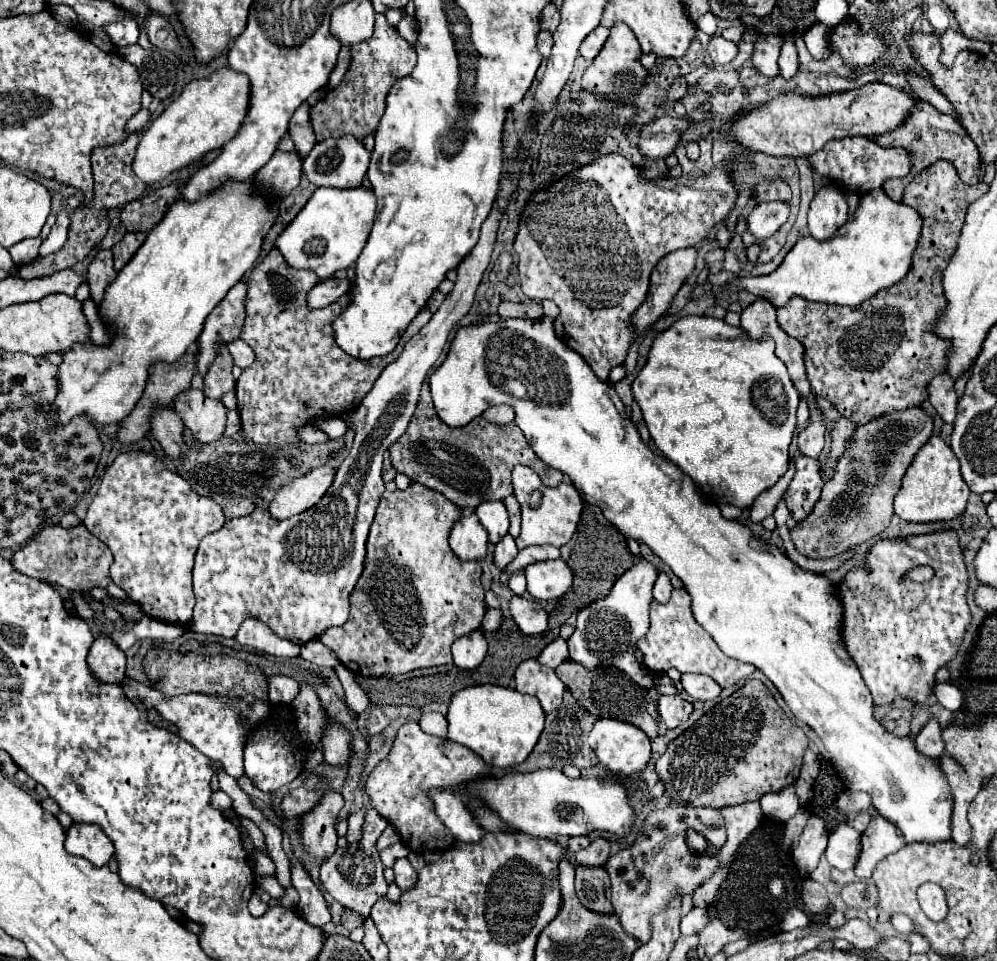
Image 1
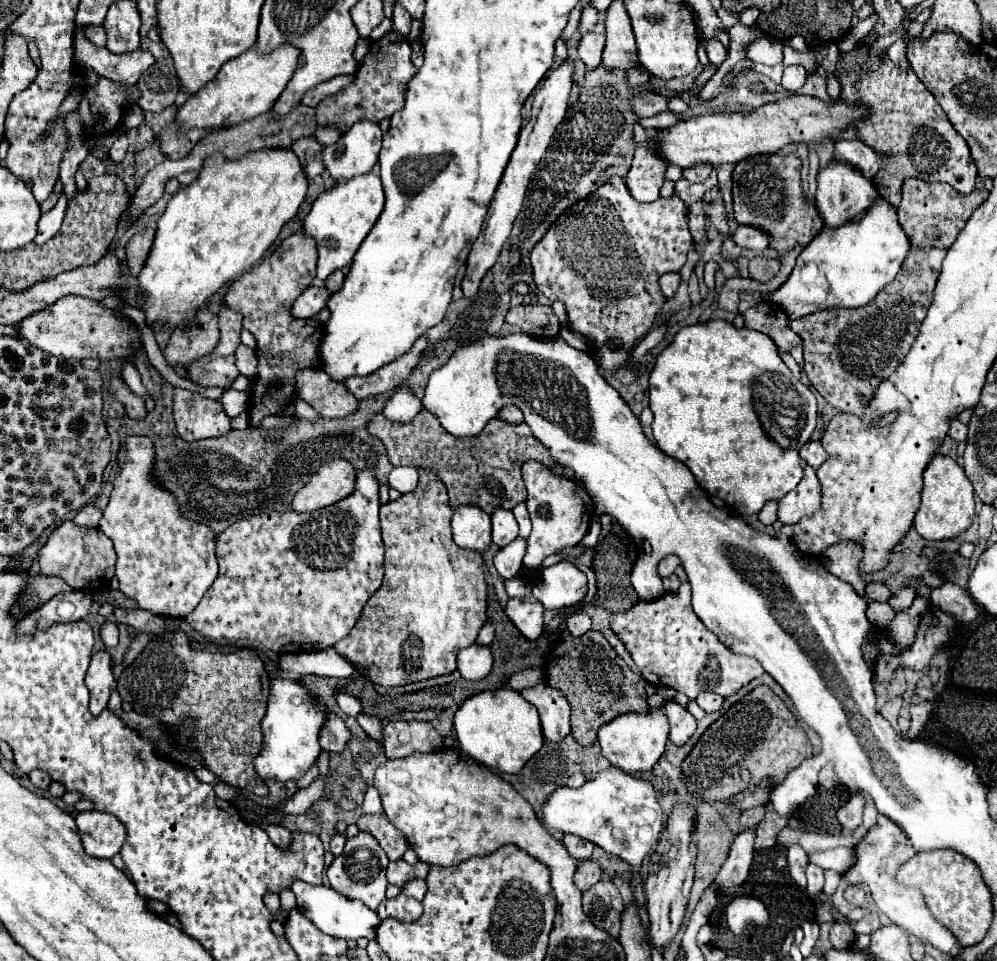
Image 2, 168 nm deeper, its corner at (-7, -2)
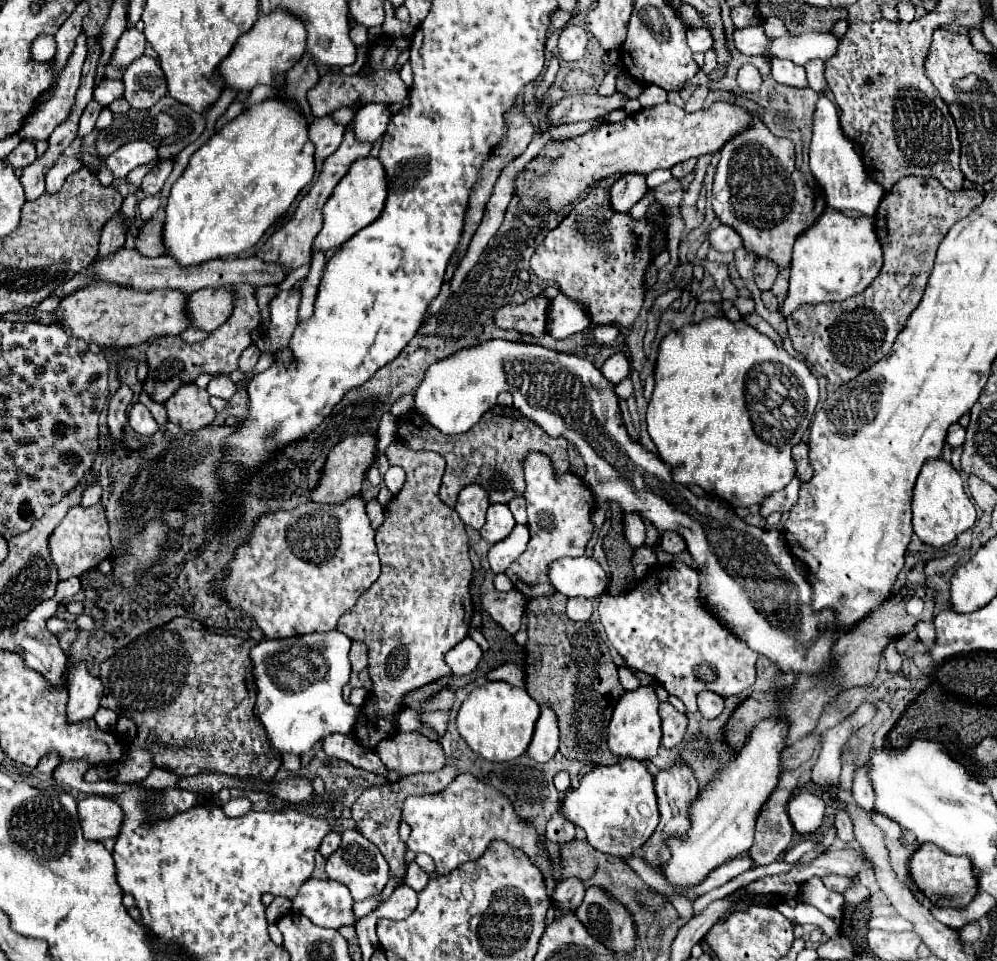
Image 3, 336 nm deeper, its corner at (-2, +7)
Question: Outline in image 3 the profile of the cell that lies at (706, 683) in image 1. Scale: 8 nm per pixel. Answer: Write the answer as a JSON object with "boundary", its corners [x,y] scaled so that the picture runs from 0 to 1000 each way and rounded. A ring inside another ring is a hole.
{"boundary":[[[703,719],[699,723],[699,732],[701,732],[701,740],[709,748],[717,748],[725,740],[725,725],[721,725],[715,719]]]}

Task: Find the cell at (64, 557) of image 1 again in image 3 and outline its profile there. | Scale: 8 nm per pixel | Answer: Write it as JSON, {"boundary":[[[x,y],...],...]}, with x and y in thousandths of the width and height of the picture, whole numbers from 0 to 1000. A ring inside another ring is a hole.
{"boundary":[[[101,523],[83,530],[81,525],[71,528],[65,540],[57,546],[53,557],[49,559],[49,573],[51,582],[57,588],[59,602],[81,600],[85,594],[97,590],[103,582],[111,578],[111,561],[109,561],[109,546],[105,540],[105,530]]]}

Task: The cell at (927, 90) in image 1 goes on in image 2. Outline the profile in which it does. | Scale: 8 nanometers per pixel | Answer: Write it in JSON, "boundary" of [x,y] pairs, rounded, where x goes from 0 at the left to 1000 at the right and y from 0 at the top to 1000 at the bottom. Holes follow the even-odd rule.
{"boundary":[[[901,40],[893,50],[891,50],[891,58],[893,62],[903,69],[903,71],[911,71],[911,62],[909,62],[909,42],[907,40]]]}

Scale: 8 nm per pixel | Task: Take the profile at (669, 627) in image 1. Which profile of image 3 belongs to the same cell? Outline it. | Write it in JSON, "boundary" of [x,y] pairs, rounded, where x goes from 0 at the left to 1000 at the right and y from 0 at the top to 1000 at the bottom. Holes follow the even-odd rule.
{"boundary":[[[673,586],[669,594],[653,594],[639,607],[639,611],[635,611],[627,619],[603,619],[601,640],[613,671],[625,682],[627,690],[631,694],[647,698],[657,709],[661,707],[671,723],[677,723],[687,732],[691,742],[699,740],[697,725],[705,717],[713,717],[723,725],[731,725],[747,719],[757,711],[757,688],[761,682],[745,667],[735,663],[717,642],[713,642],[711,636],[703,632],[699,594],[695,590],[689,590],[687,586]]]}

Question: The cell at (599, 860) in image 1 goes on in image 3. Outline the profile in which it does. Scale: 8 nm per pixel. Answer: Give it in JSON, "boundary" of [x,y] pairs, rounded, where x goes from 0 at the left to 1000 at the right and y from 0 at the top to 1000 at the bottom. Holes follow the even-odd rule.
{"boundary":[[[565,915],[555,927],[555,935],[561,940],[563,946],[579,946],[585,938],[585,931],[587,923],[585,919],[581,919],[581,915]]]}

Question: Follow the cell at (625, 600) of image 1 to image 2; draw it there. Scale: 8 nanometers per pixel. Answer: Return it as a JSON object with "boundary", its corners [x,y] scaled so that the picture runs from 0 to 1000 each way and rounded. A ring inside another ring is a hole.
{"boundary":[[[668,579],[668,581],[662,585],[662,589],[660,589],[662,599],[664,599],[664,601],[666,601],[666,599],[672,599],[672,597],[678,593],[680,587],[682,587],[682,581],[680,581],[680,579]]]}

